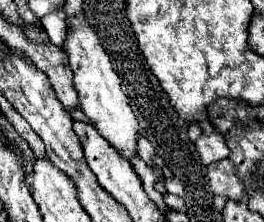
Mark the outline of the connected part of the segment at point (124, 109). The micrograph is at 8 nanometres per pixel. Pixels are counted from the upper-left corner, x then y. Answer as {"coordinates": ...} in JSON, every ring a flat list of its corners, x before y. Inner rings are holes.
{"coordinates":[[85,18,73,20,73,28,67,32,67,40,63,44,63,50,67,50,71,70,75,74,75,90,79,94,79,104,83,114,91,120,91,124,111,142,111,146,123,156,133,158,137,156,137,136,139,136,139,122,127,102,127,96,121,90,121,78,113,70,107,52,99,44,97,34,93,28,85,22]]}

